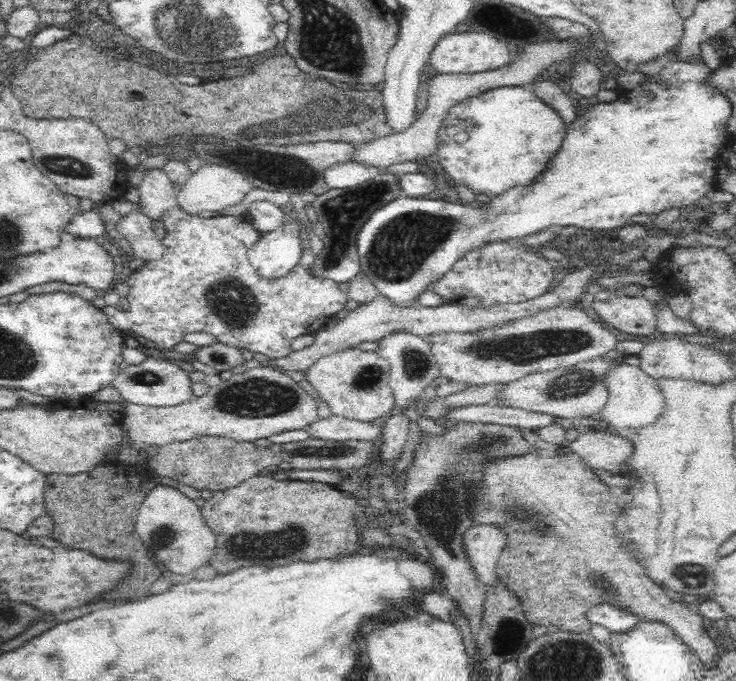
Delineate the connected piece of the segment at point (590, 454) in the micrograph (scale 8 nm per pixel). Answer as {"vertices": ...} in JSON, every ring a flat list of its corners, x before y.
{"vertices":[[600,430,580,433,574,441,567,442,566,451,576,453,595,470,625,474,628,467,624,460,632,454,632,443,618,435,606,435]]}

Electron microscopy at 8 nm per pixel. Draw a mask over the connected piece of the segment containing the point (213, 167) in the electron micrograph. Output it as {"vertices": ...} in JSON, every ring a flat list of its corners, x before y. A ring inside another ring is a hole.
{"vertices":[[203,163,179,187,176,194,176,206,190,216,215,215,226,207,239,204,252,188,253,186,241,172,233,171,222,164]]}

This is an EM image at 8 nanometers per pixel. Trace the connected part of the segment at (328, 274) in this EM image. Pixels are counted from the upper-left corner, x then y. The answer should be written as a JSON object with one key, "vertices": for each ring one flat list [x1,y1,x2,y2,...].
{"vertices":[[382,168,379,169,378,176,372,180,345,189,330,188,324,194,316,196,316,200,312,201,312,208,318,215,325,236,321,239,323,248,311,264,312,275,329,278,340,284,349,282,352,277,361,272,360,259,357,253,357,234,370,218,370,215,378,210,378,206,388,204,390,200,394,200,403,194,399,176,390,174]]}

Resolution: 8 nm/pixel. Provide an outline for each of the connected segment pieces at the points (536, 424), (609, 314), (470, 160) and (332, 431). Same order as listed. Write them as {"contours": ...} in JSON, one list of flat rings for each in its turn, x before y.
{"contours":[[[495,404,468,405,454,409,444,420,456,420,462,423,482,423,516,427,520,430,537,430,560,422,561,416,550,416,542,412,497,406]],[[615,296,607,302,594,300,592,307,598,320,612,331,626,332,632,336,647,336,656,332,656,315,652,309,652,297]],[[504,86,502,88,496,88,472,98,468,97,466,100,460,102,460,104,450,108,448,114,443,118,440,130,438,131,438,152,432,162,433,164,435,163,435,169,444,171,445,174,452,177,457,186,465,185,470,188,475,195,485,194,490,198,492,198,492,196,500,196,500,194,506,192,506,189,510,188,510,186,528,186,528,184,532,184,532,180,546,168,546,164,554,158,556,152,562,147,568,126,560,120,560,115,558,115,552,107,544,104,544,101,542,101,540,97,537,97,532,90,528,90,528,88,530,88,530,86]],[[332,415,330,418,318,419,306,429,310,433,310,437,317,437,322,440,334,440,336,442,363,440,366,442,379,440,384,425,385,422,380,426,375,426,370,422,360,422,356,419]]]}

